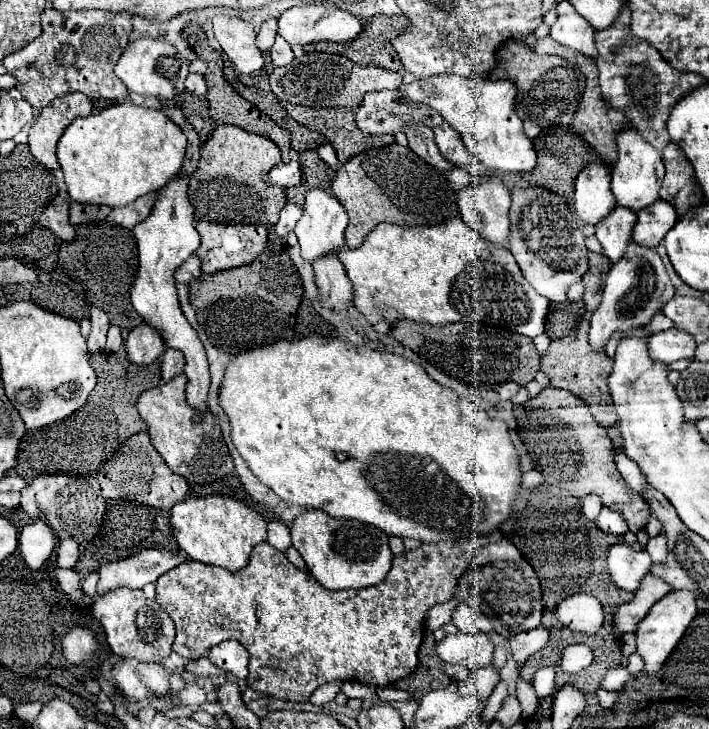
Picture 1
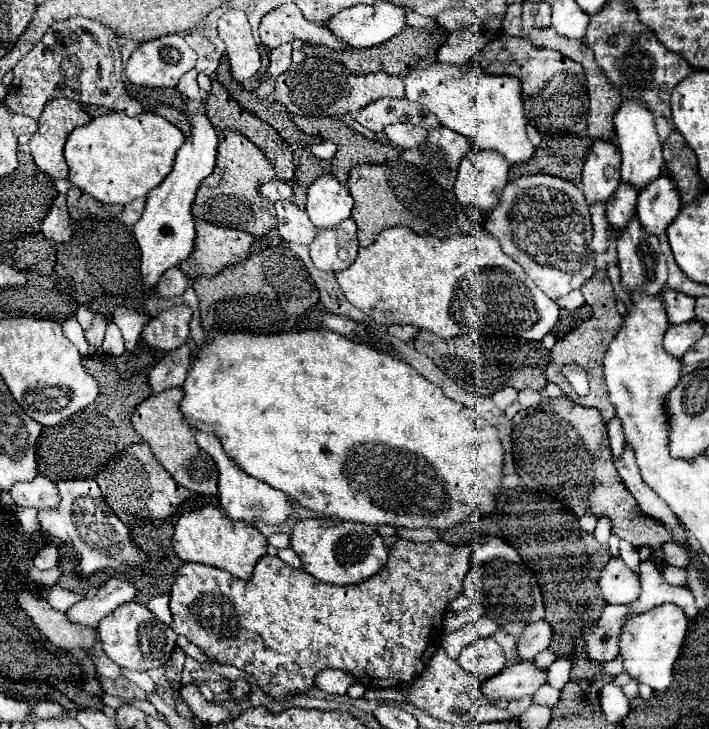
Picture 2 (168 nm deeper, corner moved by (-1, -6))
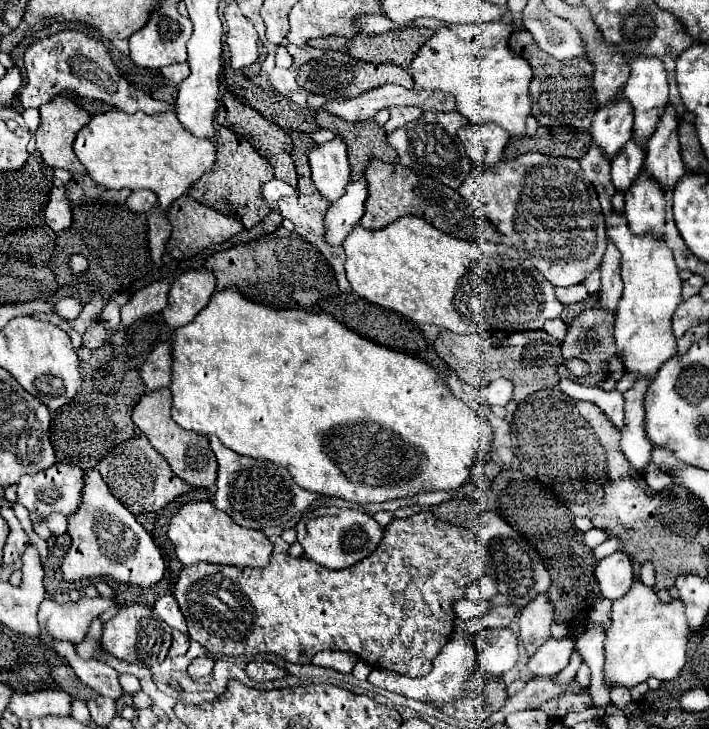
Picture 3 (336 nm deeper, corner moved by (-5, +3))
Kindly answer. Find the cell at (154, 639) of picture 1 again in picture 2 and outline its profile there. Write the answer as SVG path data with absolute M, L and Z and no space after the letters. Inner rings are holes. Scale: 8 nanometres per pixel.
M134 601L120 605L108 617L104 617L98 623L98 635L104 653L116 665L132 671L148 671L164 665L176 647L176 633L170 629L170 625L162 623L146 605Z

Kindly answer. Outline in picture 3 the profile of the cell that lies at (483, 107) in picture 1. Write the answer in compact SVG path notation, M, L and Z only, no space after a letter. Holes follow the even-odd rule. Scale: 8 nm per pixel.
M504 22L490 24L444 24L434 30L434 36L418 50L416 58L410 64L410 74L418 88L424 90L442 90L456 98L458 112L468 118L468 122L496 122L510 132L510 136L524 134L524 122L530 114L530 96L528 86L532 80L530 64L514 54L508 46L508 36L512 36L514 26Z

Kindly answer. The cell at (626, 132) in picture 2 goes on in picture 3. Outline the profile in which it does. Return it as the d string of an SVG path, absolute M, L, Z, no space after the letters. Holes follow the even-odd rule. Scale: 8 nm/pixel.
M634 56L630 60L630 78L624 86L624 96L634 106L634 136L650 138L652 130L656 130L656 122L660 122L660 114L668 102L668 80L664 62L656 56Z

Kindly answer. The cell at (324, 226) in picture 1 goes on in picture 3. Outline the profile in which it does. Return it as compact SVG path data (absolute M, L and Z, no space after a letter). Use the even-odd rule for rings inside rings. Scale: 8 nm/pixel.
M334 138L322 146L316 146L308 152L308 162L318 192L330 202L340 198L350 182L350 164L344 140Z

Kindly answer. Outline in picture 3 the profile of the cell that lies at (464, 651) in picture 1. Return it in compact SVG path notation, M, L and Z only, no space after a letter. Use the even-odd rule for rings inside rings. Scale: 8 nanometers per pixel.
M490 628L478 632L474 636L474 646L478 662L492 676L502 676L504 672L514 668L520 658L518 638L510 628Z

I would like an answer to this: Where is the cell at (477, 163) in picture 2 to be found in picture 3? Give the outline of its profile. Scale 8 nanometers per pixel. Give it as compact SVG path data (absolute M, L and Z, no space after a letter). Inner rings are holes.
M470 122L458 130L458 138L462 138L462 144L466 146L466 152L474 164L480 162L492 166L502 160L510 134L494 122Z

